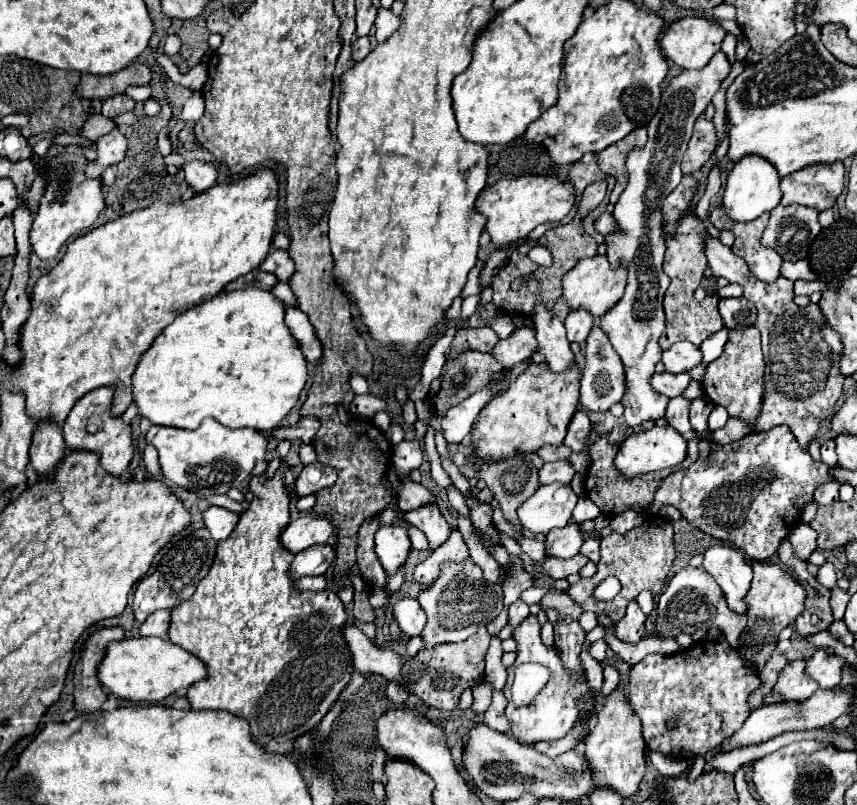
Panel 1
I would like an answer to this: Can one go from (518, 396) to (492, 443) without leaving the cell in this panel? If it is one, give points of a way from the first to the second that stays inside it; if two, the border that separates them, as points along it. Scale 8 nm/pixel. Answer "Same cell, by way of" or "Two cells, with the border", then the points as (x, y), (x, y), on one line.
Same cell, by way of (512, 408), (502, 419)

